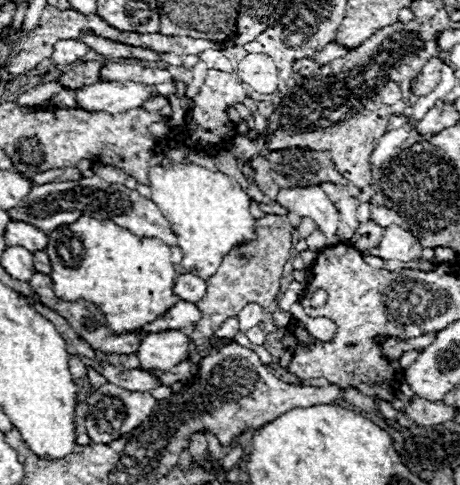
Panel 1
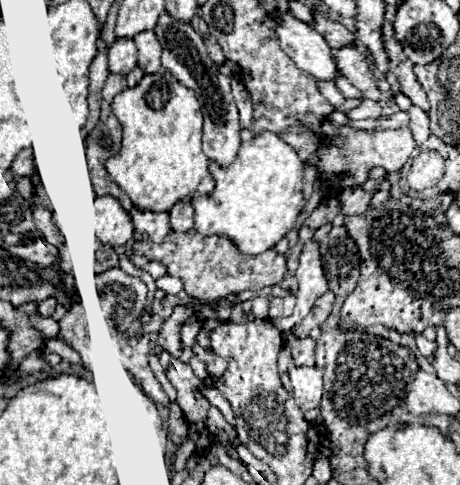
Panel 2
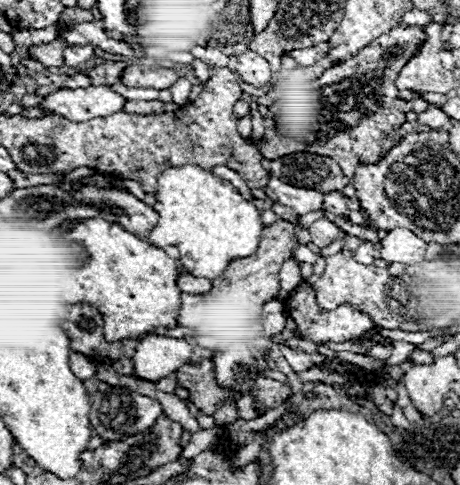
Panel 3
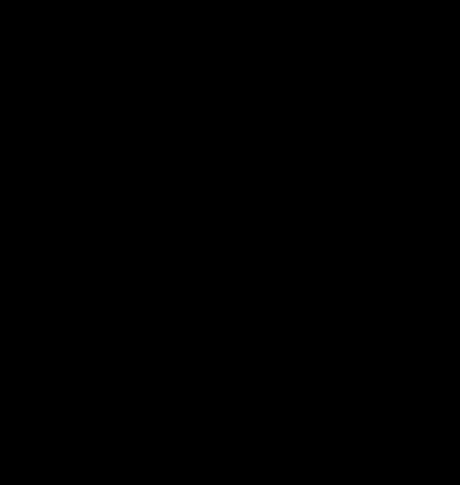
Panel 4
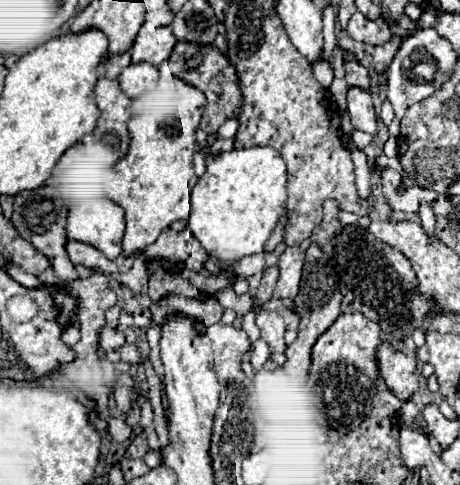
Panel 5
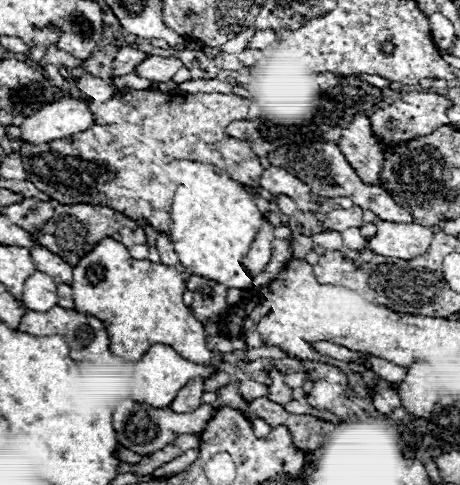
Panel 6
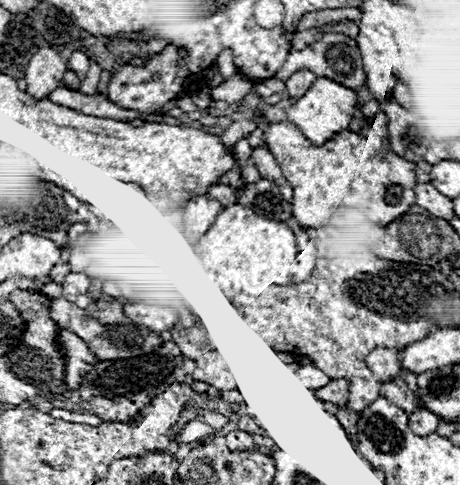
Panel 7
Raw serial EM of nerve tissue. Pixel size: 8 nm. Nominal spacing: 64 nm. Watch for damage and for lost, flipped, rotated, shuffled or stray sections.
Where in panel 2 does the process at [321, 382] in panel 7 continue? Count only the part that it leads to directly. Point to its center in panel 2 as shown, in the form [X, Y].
[350, 63]

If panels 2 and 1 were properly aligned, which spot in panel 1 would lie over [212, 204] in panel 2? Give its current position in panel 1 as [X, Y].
[194, 256]

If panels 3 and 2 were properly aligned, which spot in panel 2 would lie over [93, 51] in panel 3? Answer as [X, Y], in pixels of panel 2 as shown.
[355, 18]

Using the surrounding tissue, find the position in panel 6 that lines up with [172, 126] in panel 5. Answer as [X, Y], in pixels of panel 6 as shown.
[92, 271]

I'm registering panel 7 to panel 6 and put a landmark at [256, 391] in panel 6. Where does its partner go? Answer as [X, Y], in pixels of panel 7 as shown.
[228, 93]

